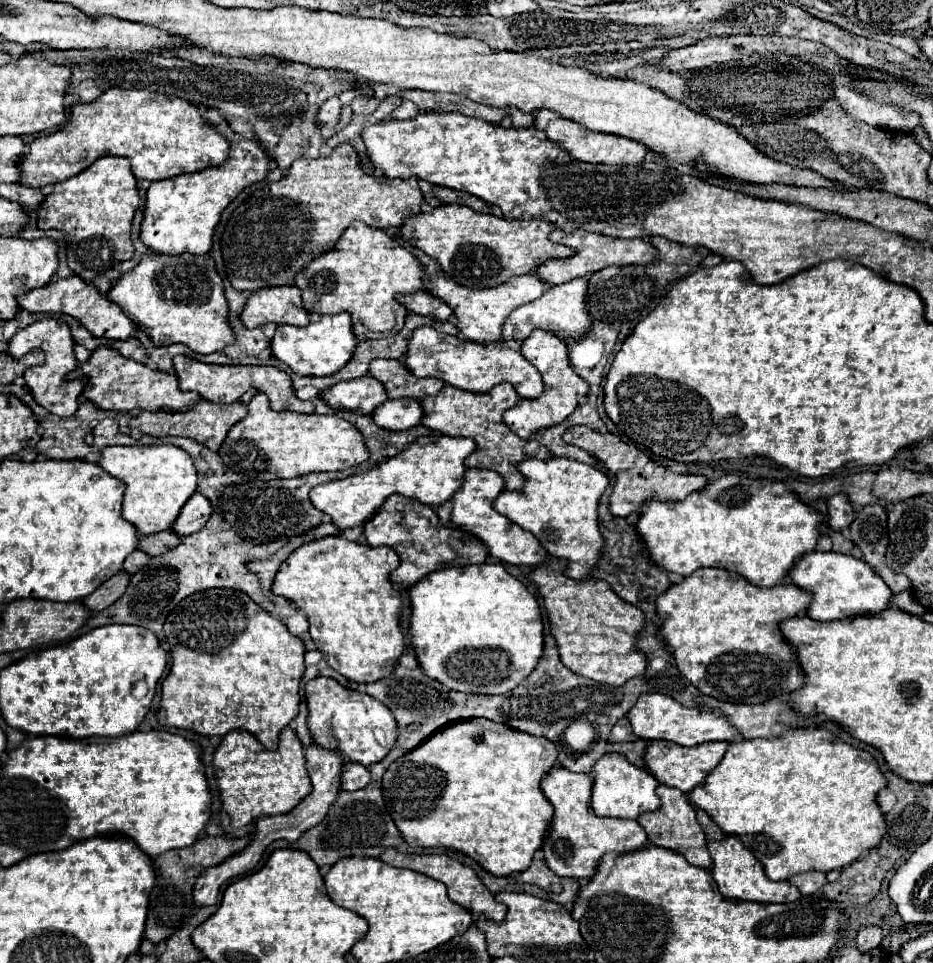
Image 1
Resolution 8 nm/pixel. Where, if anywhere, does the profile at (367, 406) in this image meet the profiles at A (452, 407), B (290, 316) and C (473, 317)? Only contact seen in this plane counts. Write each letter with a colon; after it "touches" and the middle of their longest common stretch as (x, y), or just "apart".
A: apart
B: apart
C: apart

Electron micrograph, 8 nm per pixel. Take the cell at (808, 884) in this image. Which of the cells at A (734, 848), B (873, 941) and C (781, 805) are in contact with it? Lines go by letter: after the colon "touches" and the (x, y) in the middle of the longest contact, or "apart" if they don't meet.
A: touches (795, 887)
B: apart
C: touches (807, 871)

